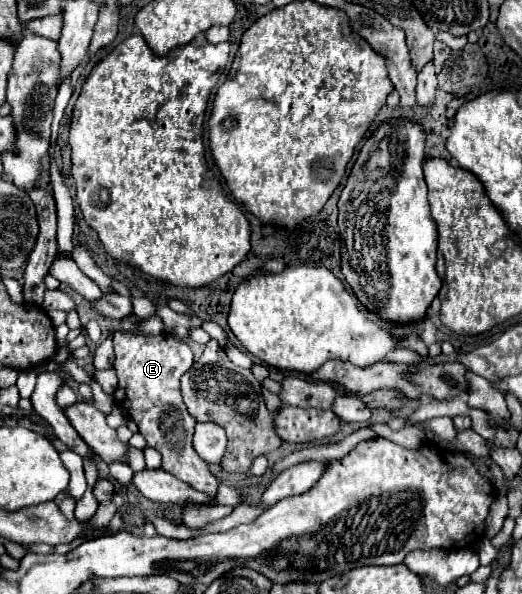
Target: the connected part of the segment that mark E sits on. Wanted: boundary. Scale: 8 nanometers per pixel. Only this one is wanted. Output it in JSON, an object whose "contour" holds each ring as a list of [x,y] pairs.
{"contour":[[[115,332],[113,348],[117,356],[115,372],[119,378],[119,386],[113,394],[117,406],[121,406],[133,422],[137,422],[139,432],[143,434],[147,444],[157,452],[161,452],[163,470],[187,482],[195,490],[205,492],[209,496],[209,502],[205,504],[215,504],[219,480],[209,472],[209,464],[201,460],[193,450],[191,440],[197,422],[187,412],[179,392],[179,378],[193,364],[191,348],[181,338],[169,334],[135,336],[129,332]]]}

